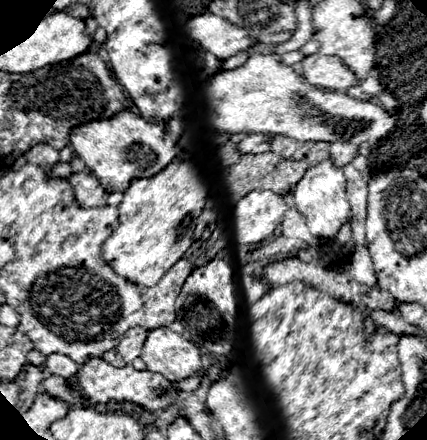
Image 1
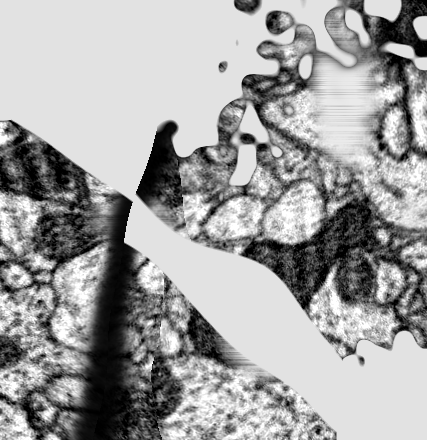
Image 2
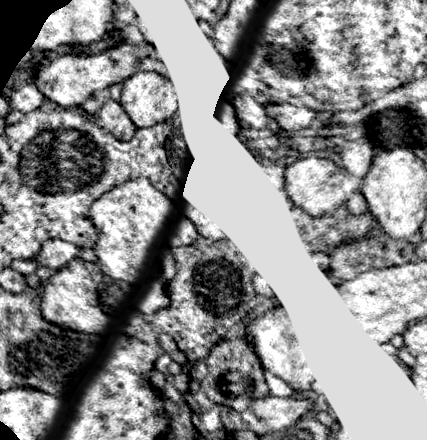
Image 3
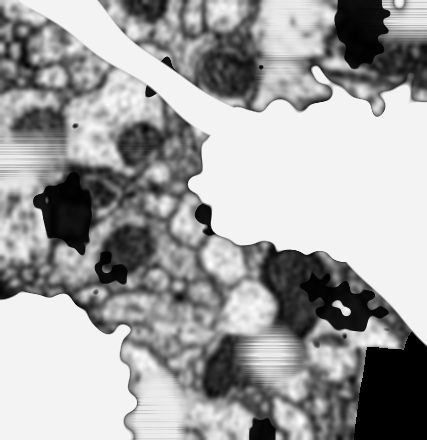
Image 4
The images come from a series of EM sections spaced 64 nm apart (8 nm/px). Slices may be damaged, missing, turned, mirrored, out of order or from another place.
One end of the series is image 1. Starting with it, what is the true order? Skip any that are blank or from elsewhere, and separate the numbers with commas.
1, 3, 4, 2

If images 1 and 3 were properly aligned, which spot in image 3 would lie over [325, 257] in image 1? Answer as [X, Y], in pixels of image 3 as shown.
[387, 125]

